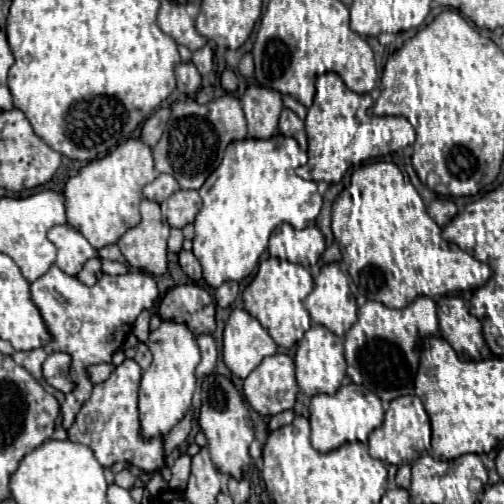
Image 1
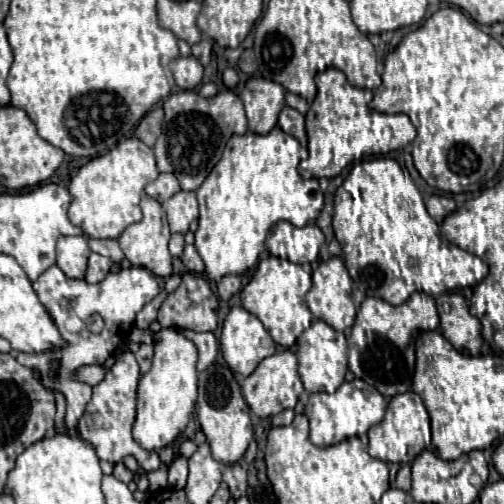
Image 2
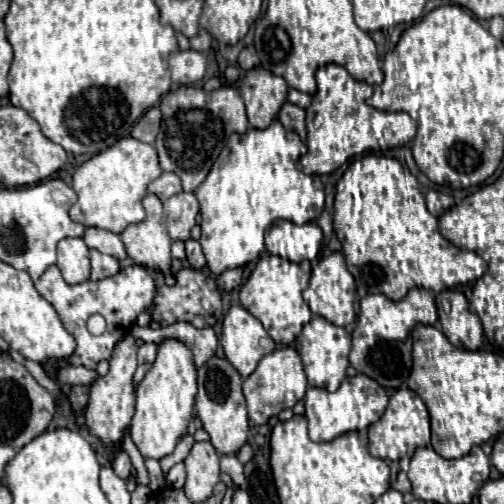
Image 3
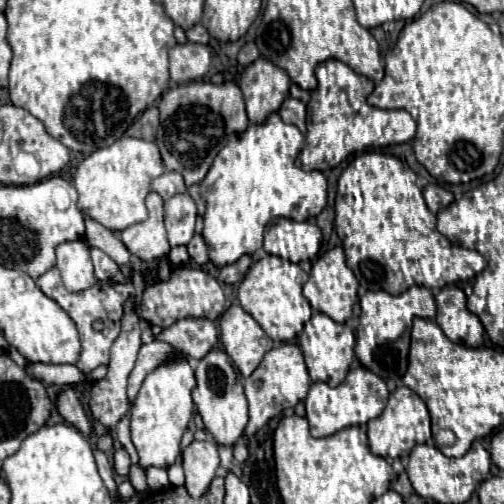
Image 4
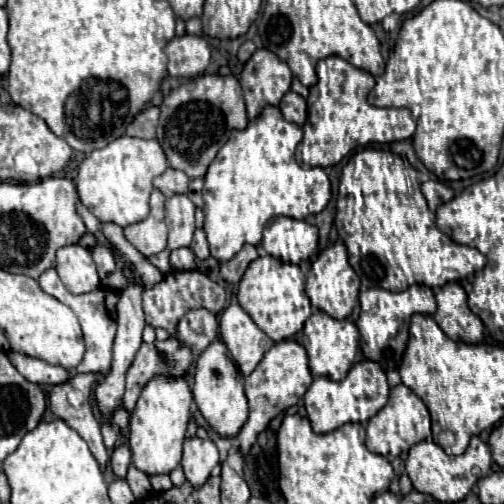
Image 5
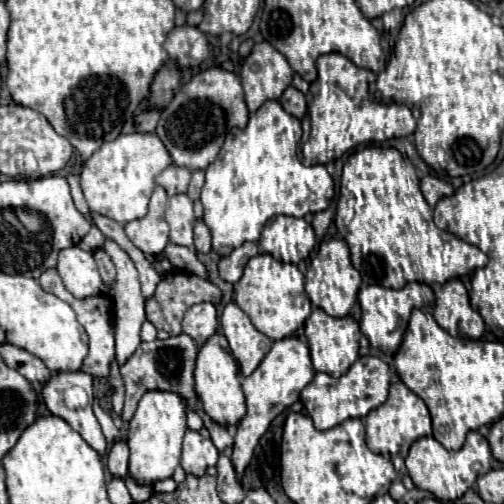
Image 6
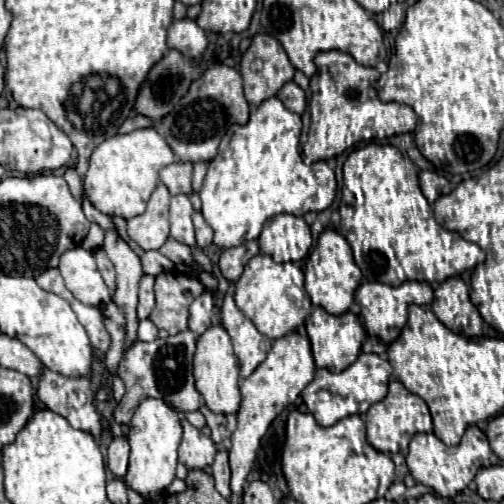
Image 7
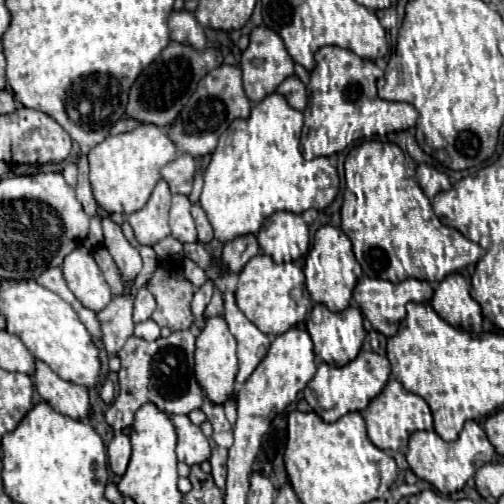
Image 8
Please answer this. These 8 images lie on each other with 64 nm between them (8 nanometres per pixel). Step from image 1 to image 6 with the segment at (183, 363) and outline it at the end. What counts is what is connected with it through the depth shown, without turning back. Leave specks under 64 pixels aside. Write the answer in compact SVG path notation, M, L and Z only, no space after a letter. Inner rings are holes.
M146 392L138 402L134 418L130 420L128 476L142 486L154 486L160 480L172 478L176 466L180 464L184 432L186 432L186 402L174 392Z

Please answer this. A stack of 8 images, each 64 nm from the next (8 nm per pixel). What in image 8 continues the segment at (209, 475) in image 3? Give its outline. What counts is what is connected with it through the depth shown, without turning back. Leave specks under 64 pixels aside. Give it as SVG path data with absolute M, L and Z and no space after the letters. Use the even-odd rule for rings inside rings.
M172 414L170 422L176 428L176 436L178 436L176 454L180 462L192 466L192 464L202 464L204 460L210 458L210 444L208 438L202 434L200 426L192 424L188 416L178 416L178 414Z

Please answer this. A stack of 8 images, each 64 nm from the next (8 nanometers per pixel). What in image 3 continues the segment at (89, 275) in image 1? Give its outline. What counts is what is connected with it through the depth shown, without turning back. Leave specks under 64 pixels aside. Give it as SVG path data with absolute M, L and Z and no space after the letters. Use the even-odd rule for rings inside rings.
M90 250L90 260L92 260L90 280L102 280L102 278L108 278L108 276L114 276L120 272L118 260L112 256L106 256L98 250Z

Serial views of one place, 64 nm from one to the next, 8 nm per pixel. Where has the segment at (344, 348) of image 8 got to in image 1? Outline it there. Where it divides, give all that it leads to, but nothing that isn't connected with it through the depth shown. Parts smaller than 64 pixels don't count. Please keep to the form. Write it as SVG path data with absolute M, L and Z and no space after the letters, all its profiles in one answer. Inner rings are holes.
M314 324L308 332L304 332L304 338L298 342L296 348L296 378L300 390L312 398L316 394L332 394L342 386L342 380L346 376L346 360L344 360L344 340L330 332L328 328Z

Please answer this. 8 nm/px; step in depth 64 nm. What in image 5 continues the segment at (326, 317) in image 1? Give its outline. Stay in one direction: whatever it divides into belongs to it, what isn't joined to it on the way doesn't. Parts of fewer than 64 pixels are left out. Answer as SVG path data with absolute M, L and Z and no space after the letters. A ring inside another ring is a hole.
M342 242L326 246L316 256L316 260L312 262L312 268L306 276L305 292L308 294L312 306L326 312L328 316L332 316L336 320L344 320L352 314L352 308L358 302L358 288L360 288L360 278L348 264L348 252Z

